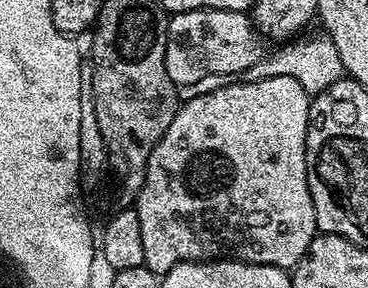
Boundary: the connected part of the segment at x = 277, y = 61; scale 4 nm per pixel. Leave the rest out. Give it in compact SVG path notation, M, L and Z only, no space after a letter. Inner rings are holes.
M327 38L321 40L302 40L288 42L283 45L276 53L265 55L263 60L259 60L254 66L248 66L238 74L210 74L205 78L200 78L198 82L181 84L177 87L177 92L181 103L189 101L191 98L201 97L202 94L212 93L222 86L241 84L242 82L260 82L262 78L294 78L298 86L302 86L309 94L315 94L326 90L334 82L338 82L345 75L342 66L342 58L338 58L338 49L334 47L334 42ZM297 43L297 44L294 44ZM288 44L288 45L287 45Z

